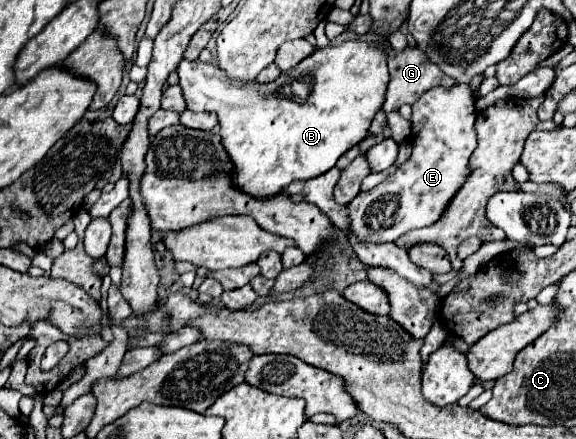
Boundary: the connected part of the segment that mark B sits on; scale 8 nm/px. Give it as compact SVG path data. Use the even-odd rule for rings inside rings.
M361 39L329 43L323 49L315 49L309 59L295 65L285 73L285 77L281 73L279 79L267 85L257 85L255 81L247 85L241 81L229 81L215 63L187 59L179 63L177 73L179 85L183 87L187 99L187 109L215 111L219 115L221 139L231 161L235 163L235 185L253 197L275 195L295 179L305 181L335 167L337 159L347 149L367 137L375 113L383 107L389 79L387 55L383 55L383 47L363 43Z

